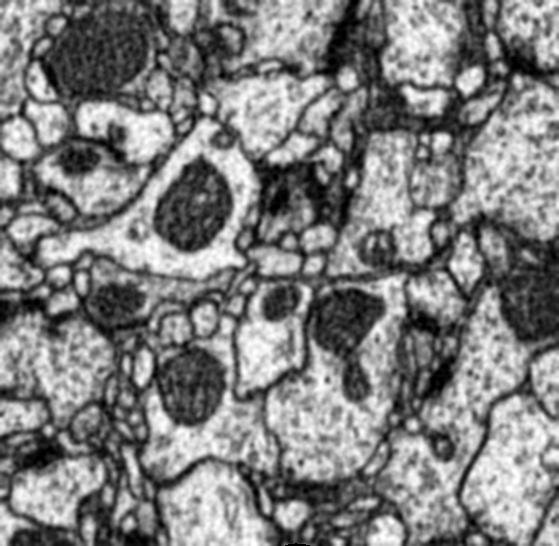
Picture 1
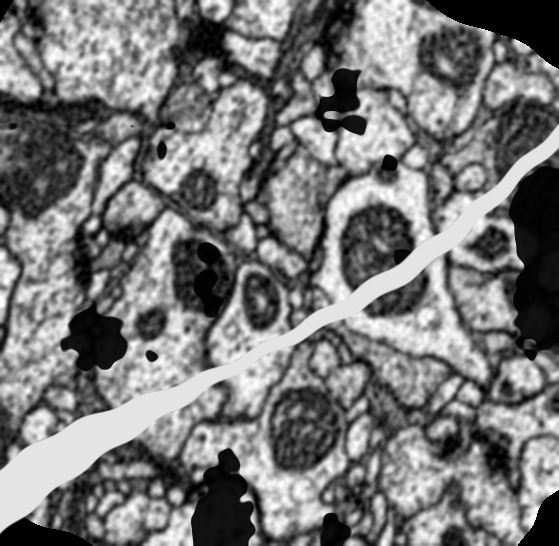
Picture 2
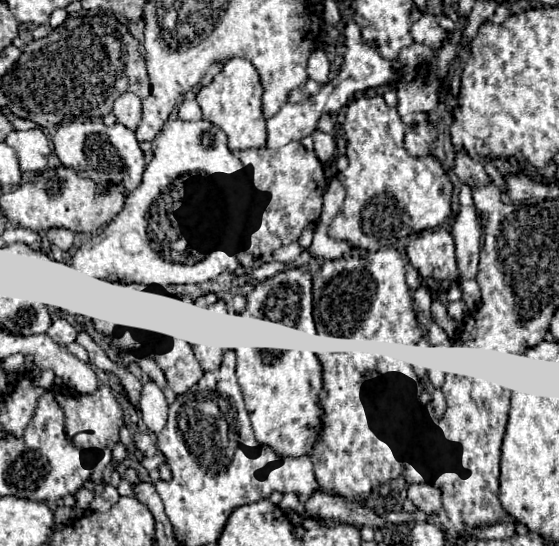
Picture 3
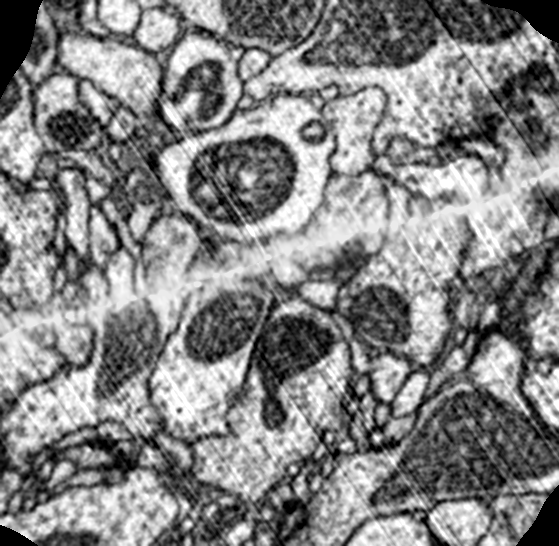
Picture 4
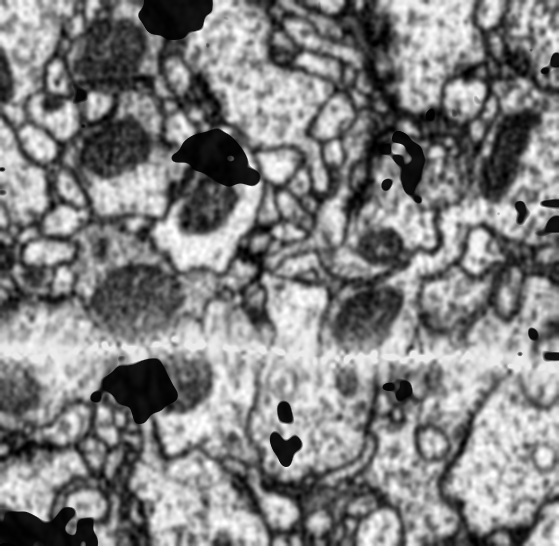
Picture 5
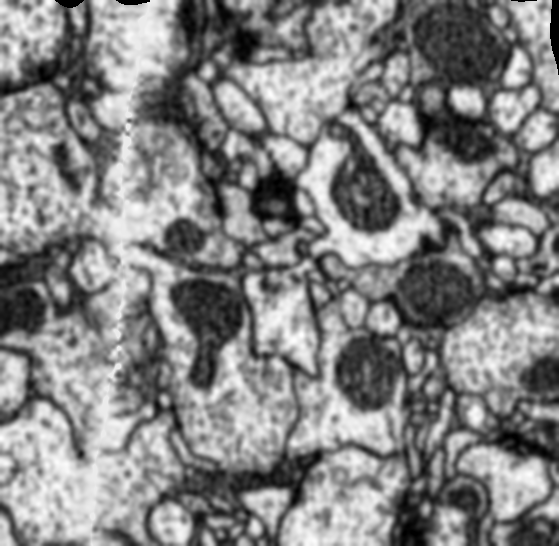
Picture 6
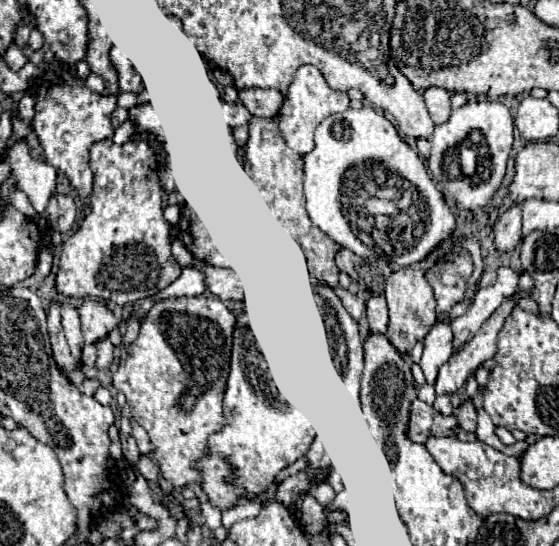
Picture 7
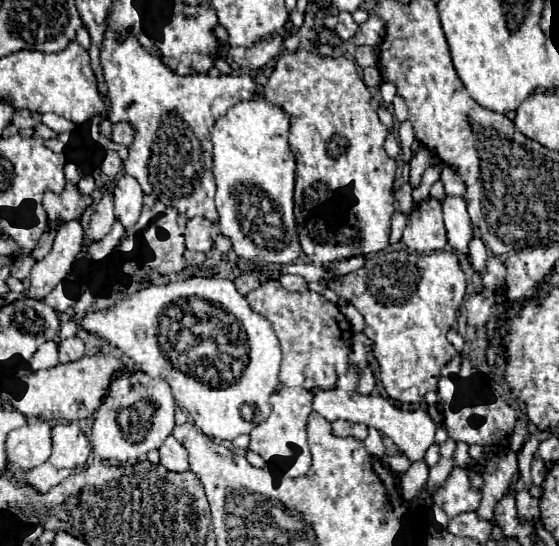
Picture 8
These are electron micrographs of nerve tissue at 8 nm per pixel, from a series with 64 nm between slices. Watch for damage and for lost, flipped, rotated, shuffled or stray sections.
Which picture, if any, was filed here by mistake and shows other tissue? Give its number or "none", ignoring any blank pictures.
none

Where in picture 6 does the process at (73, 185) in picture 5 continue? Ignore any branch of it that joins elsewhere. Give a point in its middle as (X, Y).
(503, 187)

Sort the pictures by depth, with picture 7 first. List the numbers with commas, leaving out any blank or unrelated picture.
7, 4, 8, 3, 2, 1, 6, 5

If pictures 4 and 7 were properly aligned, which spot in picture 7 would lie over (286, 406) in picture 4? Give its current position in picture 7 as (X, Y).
(175, 391)

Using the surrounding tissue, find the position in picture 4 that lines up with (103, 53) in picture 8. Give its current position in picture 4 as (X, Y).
(23, 411)

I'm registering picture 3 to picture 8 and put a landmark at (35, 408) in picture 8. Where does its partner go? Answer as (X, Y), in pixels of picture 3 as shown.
(10, 195)

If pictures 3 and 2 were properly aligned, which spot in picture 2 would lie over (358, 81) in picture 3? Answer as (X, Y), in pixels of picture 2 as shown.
(267, 71)

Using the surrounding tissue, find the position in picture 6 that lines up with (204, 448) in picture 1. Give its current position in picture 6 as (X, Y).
(355, 438)

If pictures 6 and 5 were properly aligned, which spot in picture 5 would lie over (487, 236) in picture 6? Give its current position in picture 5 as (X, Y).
(83, 247)

